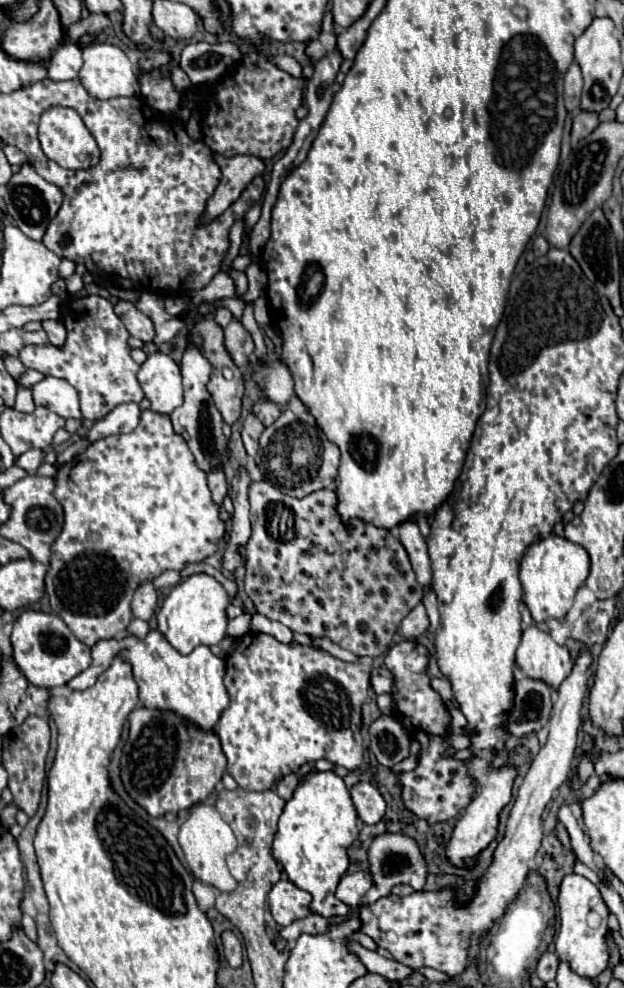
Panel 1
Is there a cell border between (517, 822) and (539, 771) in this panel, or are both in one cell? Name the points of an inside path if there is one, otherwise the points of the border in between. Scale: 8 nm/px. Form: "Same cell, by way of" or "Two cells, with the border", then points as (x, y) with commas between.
Same cell, by way of (517, 814)

